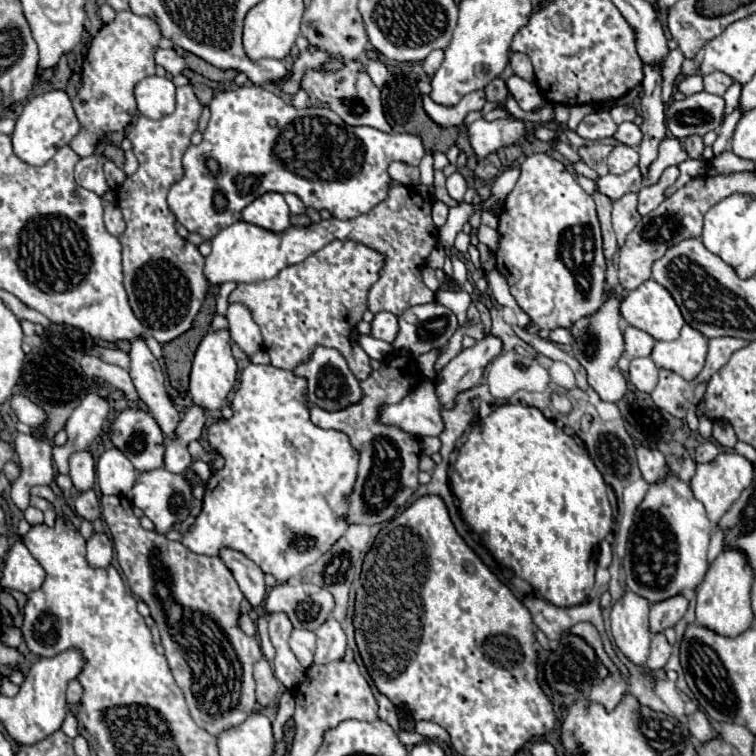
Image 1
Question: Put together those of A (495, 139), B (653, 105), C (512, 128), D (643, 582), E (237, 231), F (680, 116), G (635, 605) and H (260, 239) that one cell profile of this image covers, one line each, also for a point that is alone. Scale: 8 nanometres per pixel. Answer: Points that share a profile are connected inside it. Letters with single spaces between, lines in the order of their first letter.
A C
B
D
E H
F
G

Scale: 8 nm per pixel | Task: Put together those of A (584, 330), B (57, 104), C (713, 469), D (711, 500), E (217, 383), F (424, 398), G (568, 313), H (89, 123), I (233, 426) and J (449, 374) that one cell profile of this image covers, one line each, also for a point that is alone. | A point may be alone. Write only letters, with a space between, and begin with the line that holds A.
A
B
C D
E
F
G
H
I
J

